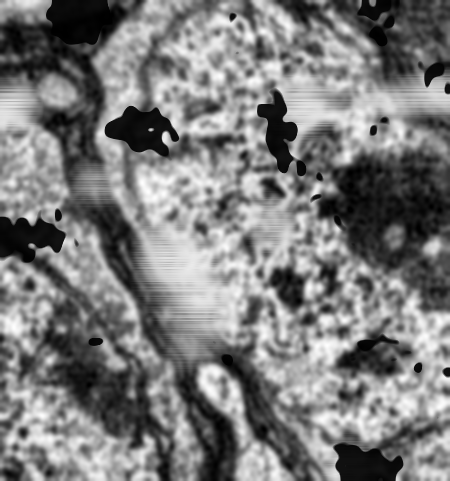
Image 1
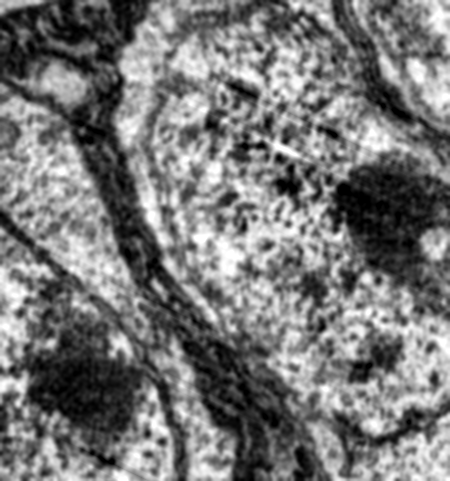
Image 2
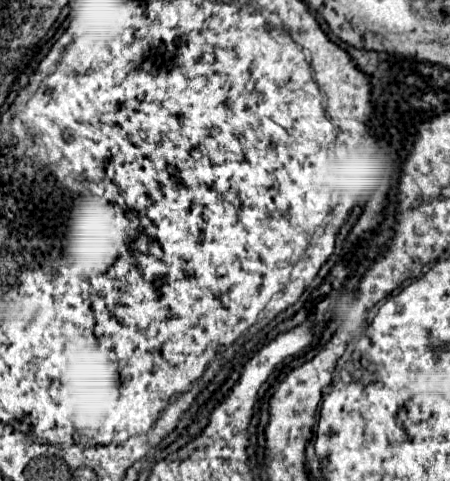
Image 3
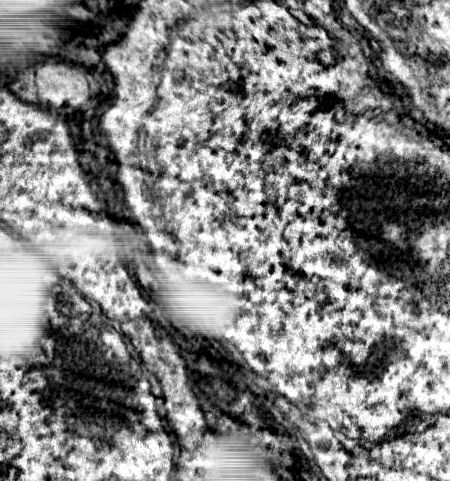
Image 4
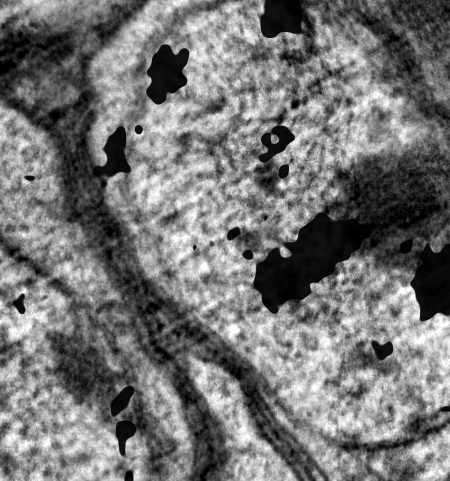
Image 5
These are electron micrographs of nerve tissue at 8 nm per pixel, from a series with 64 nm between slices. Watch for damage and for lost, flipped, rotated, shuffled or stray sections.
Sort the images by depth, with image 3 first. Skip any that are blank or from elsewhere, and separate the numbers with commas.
3, 5, 1, 4, 2

